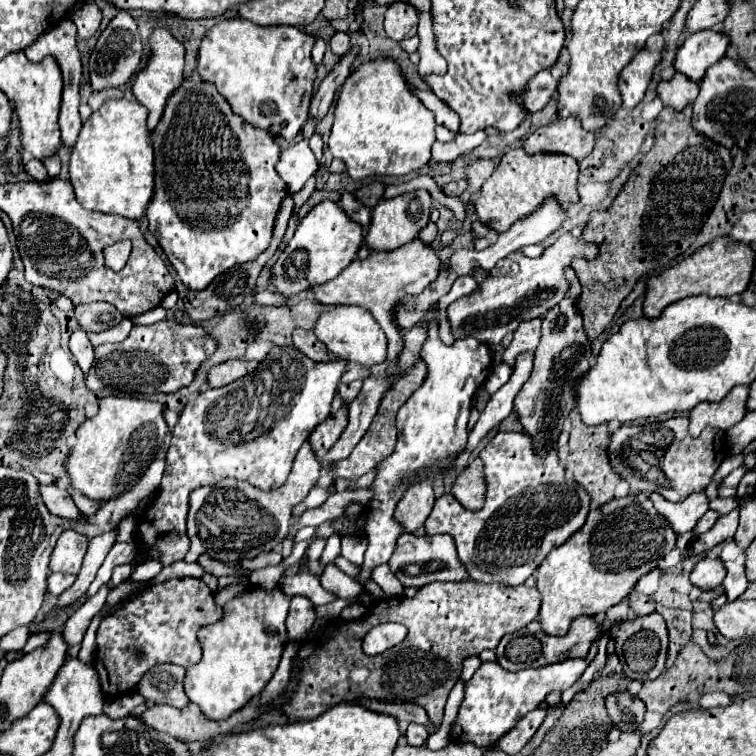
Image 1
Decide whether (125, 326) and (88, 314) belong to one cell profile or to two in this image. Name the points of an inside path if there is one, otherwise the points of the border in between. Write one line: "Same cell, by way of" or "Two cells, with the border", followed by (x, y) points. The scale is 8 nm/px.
Two cells, with the border (87, 332), (100, 332), (110, 329), (111, 327), (120, 324), (121, 321), (125, 318), (125, 316)

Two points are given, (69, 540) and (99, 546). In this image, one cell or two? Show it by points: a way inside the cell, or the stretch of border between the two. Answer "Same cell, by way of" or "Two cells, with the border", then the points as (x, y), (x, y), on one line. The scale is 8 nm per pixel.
Two cells, with the border (76, 576), (80, 572), (81, 564), (83, 563), (85, 557), (85, 552), (87, 552), (88, 550), (89, 538)

